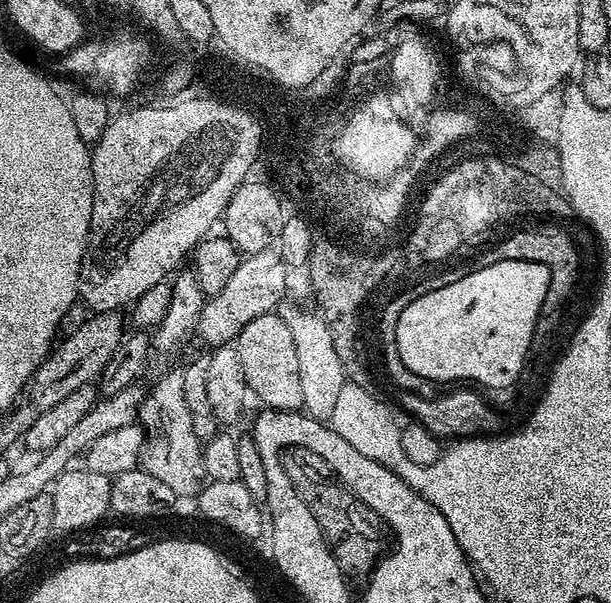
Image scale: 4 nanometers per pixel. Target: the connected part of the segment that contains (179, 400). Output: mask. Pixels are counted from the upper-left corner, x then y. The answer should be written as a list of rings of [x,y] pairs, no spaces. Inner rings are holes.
[[[183,370],[168,371],[152,387],[152,392],[145,394],[139,402],[138,414],[139,426],[146,432],[146,442],[142,456],[143,470],[162,481],[179,497],[199,496],[200,488],[205,482],[204,474],[204,452],[202,450],[202,440],[194,433],[194,421],[190,413],[190,405],[186,403],[186,393],[184,392],[184,373]]]

